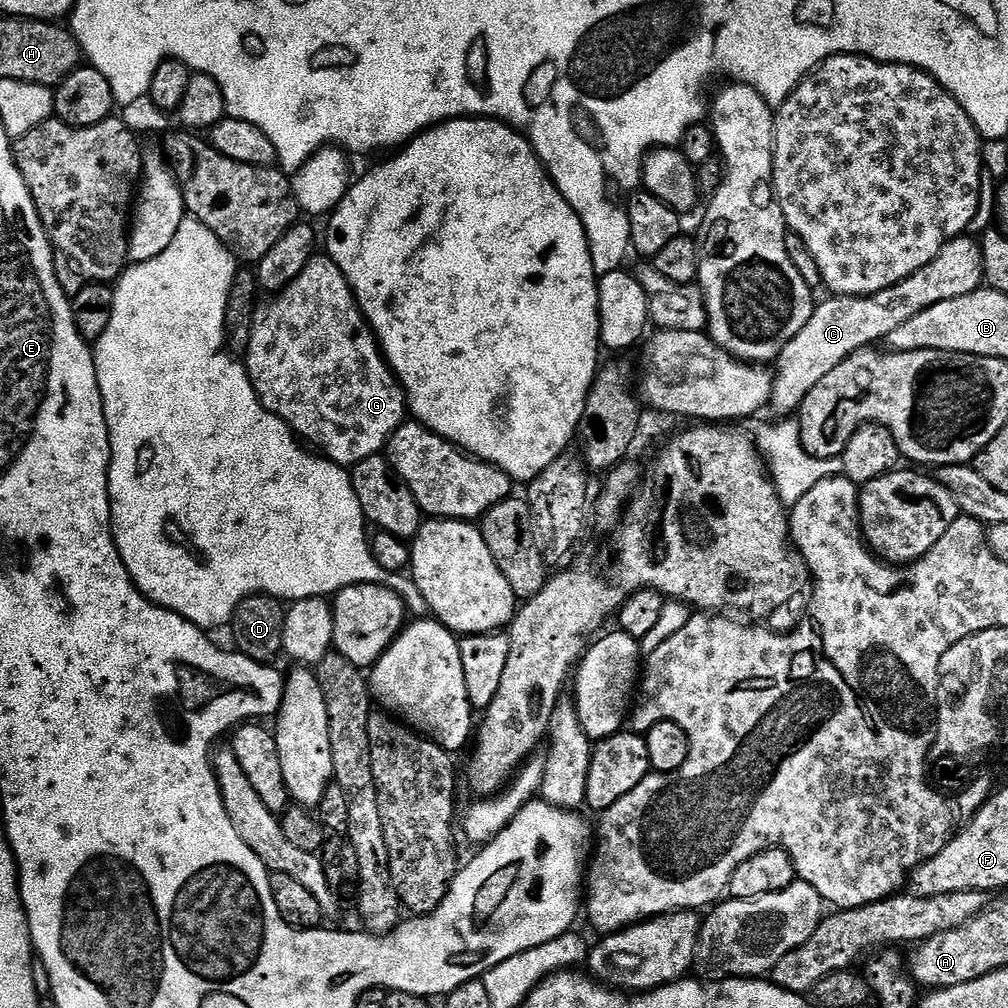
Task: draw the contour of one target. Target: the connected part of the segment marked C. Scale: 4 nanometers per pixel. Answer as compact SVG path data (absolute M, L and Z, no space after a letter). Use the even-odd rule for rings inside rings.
M968 234L954 237L942 246L942 250L930 263L922 266L922 270L918 270L910 278L906 278L878 294L873 296L832 296L827 298L828 300L822 301L821 304L819 301L812 309L810 322L806 322L806 326L802 326L802 330L798 330L798 334L794 334L794 338L790 338L790 342L786 342L786 346L774 361L771 411L776 411L775 415L780 418L788 418L799 413L800 404L806 398L806 394L810 394L810 390L814 390L814 386L818 386L818 382L822 382L822 378L826 378L826 374L830 374L830 370L834 370L834 366L838 366L846 358L850 358L850 354L869 346L879 345L879 340L880 343L887 341L888 336L894 330L898 330L898 326L910 322L910 318L914 318L914 314L922 314L922 310L926 310L930 306L938 306L938 302L962 298L962 294L970 294L981 288L985 283L984 259L979 243L975 239L972 241L970 237L971 235Z

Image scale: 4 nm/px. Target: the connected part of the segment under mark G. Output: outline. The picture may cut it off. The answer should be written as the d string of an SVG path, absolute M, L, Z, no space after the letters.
M313 255L312 260L306 266L306 270L302 270L302 274L298 274L298 278L294 278L294 282L290 282L288 288L273 295L269 300L272 301L265 308L263 305L256 309L256 316L252 320L250 346L246 353L248 377L254 386L254 390L260 395L262 406L266 406L268 412L273 412L278 418L285 420L301 441L307 442L313 449L319 450L327 459L338 465L351 466L371 456L381 455L388 445L388 439L394 434L394 430L398 430L398 426L405 423L406 397L404 389L400 387L397 381L395 372L388 367L388 361L384 359L384 353L380 350L376 333L368 325L364 315L360 313L360 307L356 304L356 296L352 293L352 287L348 284L348 279L342 274L342 270L328 255Z

